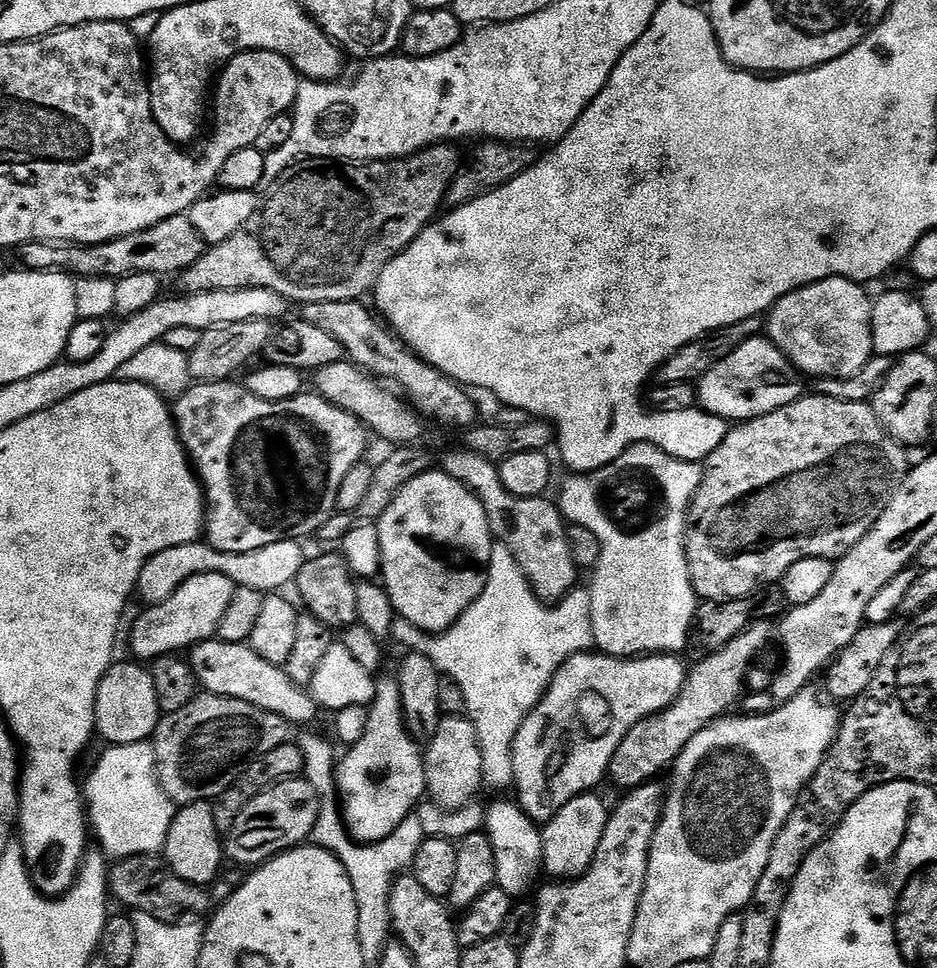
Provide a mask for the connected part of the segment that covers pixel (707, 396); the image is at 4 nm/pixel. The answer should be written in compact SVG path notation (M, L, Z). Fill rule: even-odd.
M768 338L747 340L742 347L734 350L734 354L722 358L699 380L699 407L709 417L719 418L724 422L743 422L758 418L762 414L770 414L799 400L806 392L806 388L800 385L801 373L786 355L785 349L781 348Z

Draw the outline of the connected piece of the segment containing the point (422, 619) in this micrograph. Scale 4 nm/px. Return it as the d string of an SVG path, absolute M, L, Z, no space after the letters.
M444 470L424 472L420 477L406 482L396 493L392 504L378 522L381 544L380 572L382 587L388 593L393 609L408 623L429 634L439 634L451 628L472 603L484 593L485 573L472 564L460 560L460 551L475 536L489 531L488 515L480 499L465 484L455 480Z

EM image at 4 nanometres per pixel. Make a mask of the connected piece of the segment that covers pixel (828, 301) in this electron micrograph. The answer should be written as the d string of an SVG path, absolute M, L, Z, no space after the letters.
M835 276L834 278L826 278L825 280L819 280L818 282L814 282L810 286L806 286L805 288L800 288L797 292L791 292L790 294L786 294L782 297L776 304L776 307L771 309L767 313L766 316L766 332L769 337L776 338L776 335L779 332L788 331L788 344L787 347L790 349L792 347L791 355L793 357L800 356L800 360L798 359L798 364L801 369L805 373L808 372L817 372L817 377L820 378L843 378L845 376L857 376L860 371L862 371L865 366L873 359L874 349L872 346L872 305L874 303L873 297L868 297L868 292L863 283L848 280L844 276Z

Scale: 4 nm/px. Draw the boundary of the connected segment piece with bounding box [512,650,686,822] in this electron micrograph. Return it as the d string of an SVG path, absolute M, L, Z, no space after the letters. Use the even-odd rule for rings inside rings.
M596 650L587 652L578 652L575 656L563 664L560 671L552 677L541 701L535 708L529 712L528 717L522 722L522 726L516 735L516 741L512 747L512 775L514 777L514 788L520 791L518 804L523 809L525 815L533 822L547 822L555 816L558 810L562 810L562 806L566 806L566 802L570 802L576 796L583 796L596 790L603 780L608 776L608 767L614 758L614 754L618 750L618 746L622 742L622 738L626 738L626 734L631 730L639 720L646 716L652 716L655 712L662 712L665 708L669 708L678 698L678 694L684 685L686 675L686 664L680 661L672 654L645 654L639 658L621 658L618 656L605 656Z

